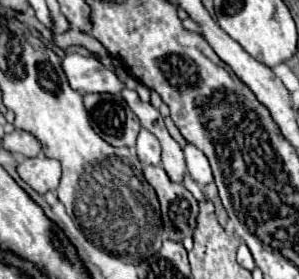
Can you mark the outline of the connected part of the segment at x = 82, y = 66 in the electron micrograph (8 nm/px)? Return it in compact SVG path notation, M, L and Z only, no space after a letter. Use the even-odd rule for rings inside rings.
M72 52L66 54L60 62L70 86L82 94L120 94L122 90L122 82L96 58L84 58Z

